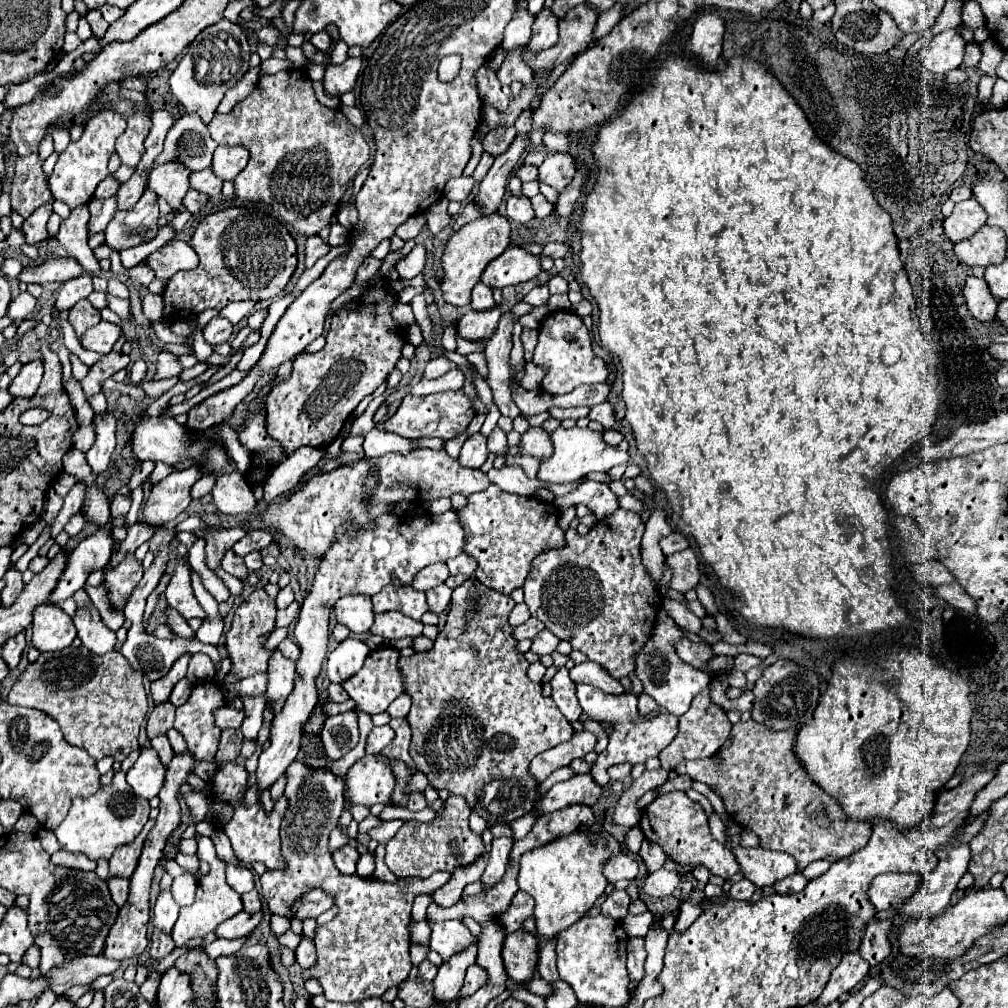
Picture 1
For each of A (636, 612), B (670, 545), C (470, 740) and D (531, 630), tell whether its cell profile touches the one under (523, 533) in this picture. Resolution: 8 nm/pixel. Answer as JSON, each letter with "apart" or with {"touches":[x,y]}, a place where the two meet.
{"A":{"touches":[540,554]},"B":"apart","C":{"touches":[489,587]},"D":"apart"}

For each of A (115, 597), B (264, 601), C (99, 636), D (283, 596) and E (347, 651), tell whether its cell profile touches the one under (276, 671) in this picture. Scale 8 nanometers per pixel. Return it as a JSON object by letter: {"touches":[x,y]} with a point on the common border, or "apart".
{"A":"apart","B":{"touches":[268,660]},"C":"apart","D":"apart","E":"apart"}

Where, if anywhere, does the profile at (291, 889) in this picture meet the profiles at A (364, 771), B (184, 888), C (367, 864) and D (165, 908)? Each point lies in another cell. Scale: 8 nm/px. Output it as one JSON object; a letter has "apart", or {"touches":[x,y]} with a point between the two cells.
{"A":{"touches":[344,790]},"B":"apart","C":{"touches":[362,877]},"D":"apart"}

